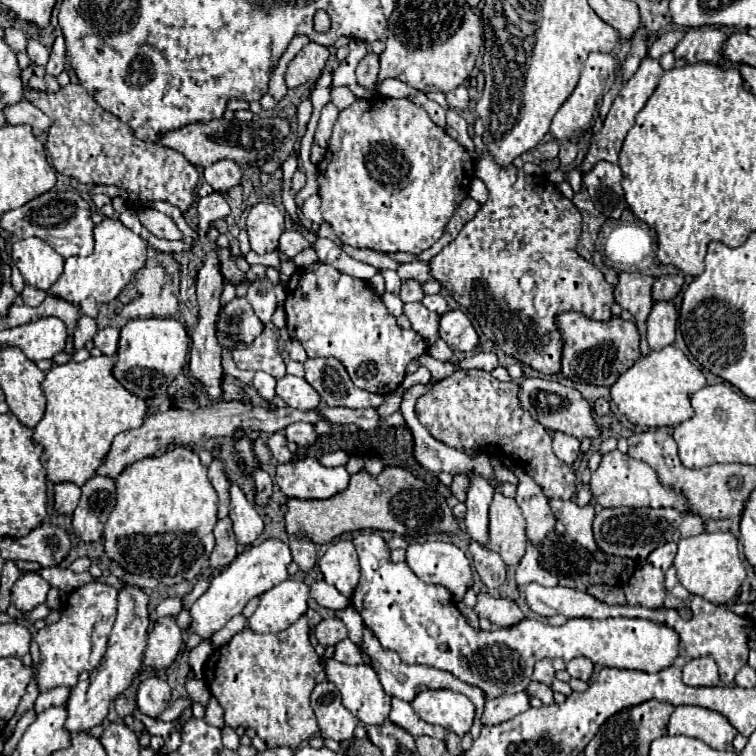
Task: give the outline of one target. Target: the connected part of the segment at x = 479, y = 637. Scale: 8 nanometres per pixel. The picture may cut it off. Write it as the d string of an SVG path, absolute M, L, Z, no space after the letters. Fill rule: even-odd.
M364 532L354 538L354 546L360 558L360 582L352 594L352 606L360 612L364 626L372 630L372 634L380 640L382 648L394 650L400 654L404 664L424 664L432 666L444 672L454 674L458 680L472 684L484 692L486 700L492 700L496 696L508 696L518 694L528 688L532 682L534 664L542 658L562 658L564 662L570 662L572 658L584 656L592 660L594 664L602 666L614 666L614 668L628 668L628 670L642 670L642 672L660 672L664 668L670 668L674 660L680 654L680 634L660 622L652 622L646 618L604 618L604 620L592 620L592 618L570 618L564 626L550 626L542 624L538 620L520 620L518 624L510 628L496 628L496 630L476 630L472 628L466 618L458 612L454 604L454 596L448 592L448 588L440 584L426 584L406 566L406 562L392 564L388 560L390 550L384 544L384 538L380 538L374 532Z

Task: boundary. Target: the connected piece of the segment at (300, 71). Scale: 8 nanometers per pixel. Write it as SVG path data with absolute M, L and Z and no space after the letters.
M306 44L296 56L294 60L288 64L286 70L286 86L288 88L296 88L308 82L316 82L318 76L322 74L322 68L326 66L328 60L328 50L320 44Z

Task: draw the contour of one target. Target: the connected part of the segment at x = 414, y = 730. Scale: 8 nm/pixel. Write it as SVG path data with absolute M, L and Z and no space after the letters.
M392 698L392 700L390 700L390 714L388 714L388 718L390 718L394 724L398 724L400 728L408 730L412 736L422 736L422 734L426 734L426 736L434 736L434 738L436 738L436 736L438 736L438 738L444 738L444 730L436 732L436 726L424 722L424 720L414 712L414 708L412 708L408 702L404 702L404 700L398 700L398 698Z

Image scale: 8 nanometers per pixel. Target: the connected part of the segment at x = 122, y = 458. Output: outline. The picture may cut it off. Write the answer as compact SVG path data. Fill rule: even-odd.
M218 402L206 408L196 408L196 410L186 410L186 408L168 408L164 412L158 412L154 416L148 416L144 420L144 424L136 430L128 430L122 432L114 438L112 448L104 460L104 464L98 468L96 474L102 476L110 476L116 478L120 476L120 472L124 468L128 468L128 464L134 464L136 460L144 460L148 456L156 456L164 450L166 444L176 442L176 444L194 444L200 442L202 438L212 438L212 436L236 436L238 432L282 432L286 426L304 420L310 424L316 424L320 420L318 410L310 410L310 412L302 412L302 410L294 410L294 408L254 408L250 402Z

